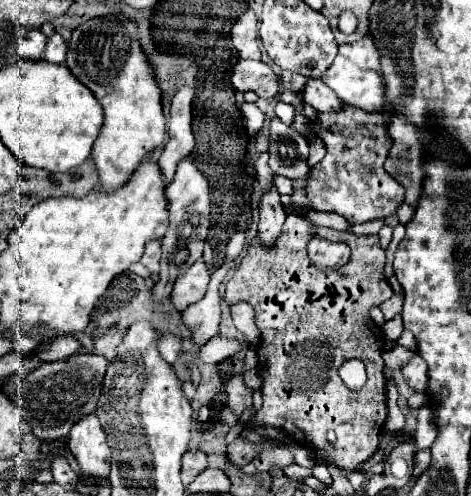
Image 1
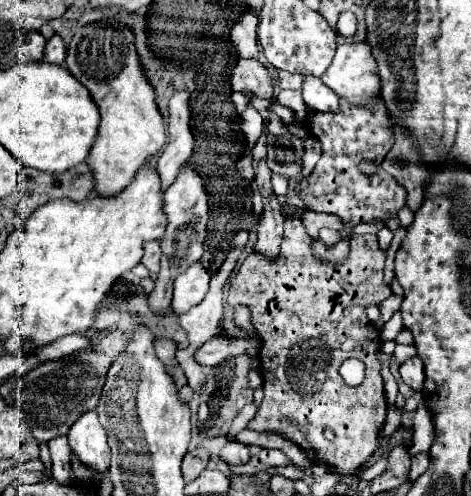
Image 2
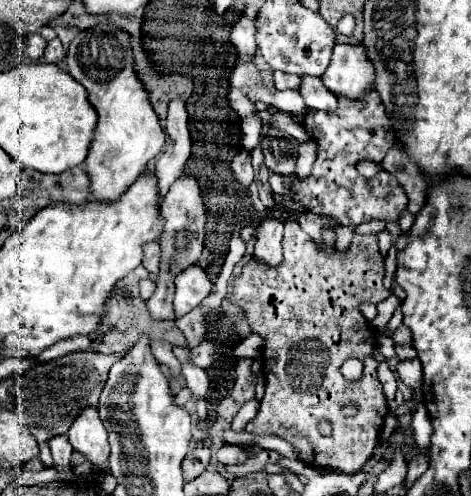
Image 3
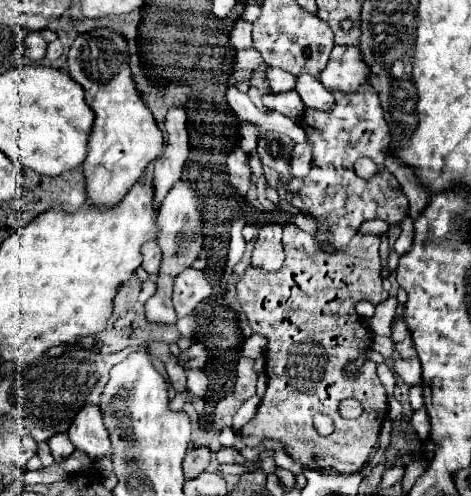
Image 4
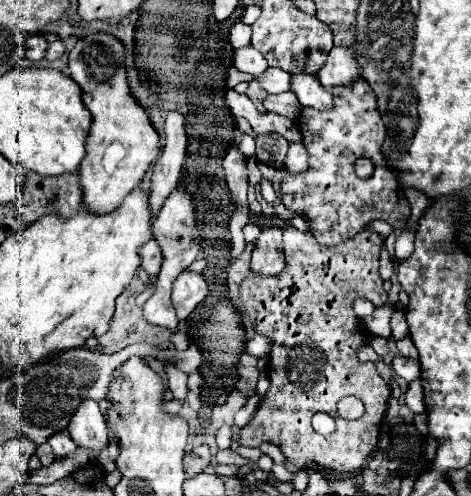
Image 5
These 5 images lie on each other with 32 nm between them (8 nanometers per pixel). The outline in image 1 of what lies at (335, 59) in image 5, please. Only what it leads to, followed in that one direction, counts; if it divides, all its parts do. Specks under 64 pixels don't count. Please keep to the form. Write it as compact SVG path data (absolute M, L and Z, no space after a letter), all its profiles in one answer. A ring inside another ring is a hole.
M368 32L354 44L342 44L332 66L324 72L322 80L328 84L342 102L356 106L364 112L380 112L386 108L386 82L382 74L382 52L378 50L374 36Z

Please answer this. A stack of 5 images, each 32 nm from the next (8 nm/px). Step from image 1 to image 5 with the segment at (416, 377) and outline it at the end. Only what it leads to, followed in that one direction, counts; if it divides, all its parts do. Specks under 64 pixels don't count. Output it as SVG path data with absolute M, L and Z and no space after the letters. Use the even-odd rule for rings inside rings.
M396 356L396 358L392 360L392 368L394 368L394 372L396 372L400 378L404 378L408 384L420 378L420 364L418 364L418 360L404 358L404 356Z

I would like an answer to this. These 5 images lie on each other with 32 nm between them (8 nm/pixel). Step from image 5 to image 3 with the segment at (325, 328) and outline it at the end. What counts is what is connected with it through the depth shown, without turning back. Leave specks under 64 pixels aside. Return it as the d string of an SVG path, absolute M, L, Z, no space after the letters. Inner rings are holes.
M298 220L284 222L282 264L272 268L260 260L250 258L244 264L242 274L232 280L230 302L246 310L252 332L260 334L266 342L262 348L262 374L266 378L266 394L260 402L256 418L246 424L246 430L254 434L276 434L288 440L300 458L310 466L356 474L378 446L384 416L388 414L382 382L378 380L378 362L372 356L376 352L378 332L360 312L362 304L378 304L390 296L390 290L386 290L382 284L384 256L378 250L376 236L356 234L346 256L336 260L330 256L326 268L304 268L304 238L306 236ZM346 358L360 358L364 362L364 376L358 384L348 384L340 374L340 366ZM344 404L356 404L358 412L354 416L346 416L342 410ZM320 420L328 420L332 426L332 434L328 438L318 430Z

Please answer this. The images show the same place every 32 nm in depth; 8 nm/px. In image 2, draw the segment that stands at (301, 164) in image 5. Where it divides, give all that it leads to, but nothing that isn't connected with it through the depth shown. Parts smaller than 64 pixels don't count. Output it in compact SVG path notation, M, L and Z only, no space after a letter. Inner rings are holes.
M308 134L308 138L304 140L304 148L306 148L306 154L302 158L302 166L304 166L304 176L308 176L312 172L312 168L314 168L314 164L320 160L322 148L320 148L320 144L316 144L312 134Z

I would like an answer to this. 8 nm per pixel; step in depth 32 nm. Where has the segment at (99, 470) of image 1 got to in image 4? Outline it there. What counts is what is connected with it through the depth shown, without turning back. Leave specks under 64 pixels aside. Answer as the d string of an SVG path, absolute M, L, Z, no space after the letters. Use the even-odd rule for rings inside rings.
M86 404L70 424L70 442L76 450L86 452L94 462L102 460L110 450L108 430L104 428L100 408L96 404Z

